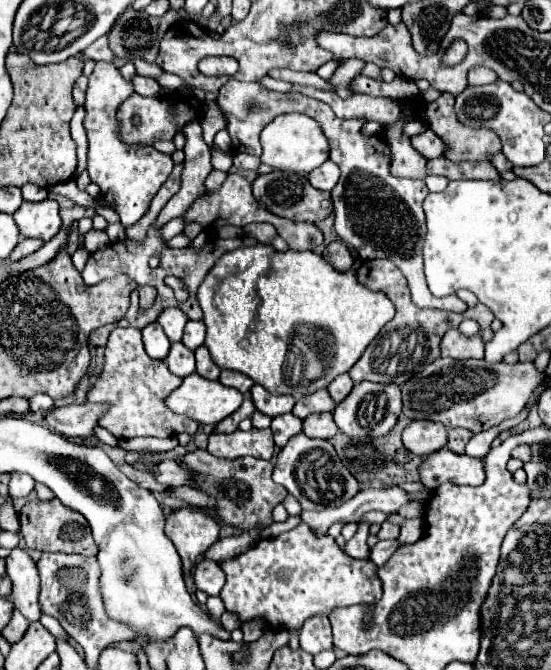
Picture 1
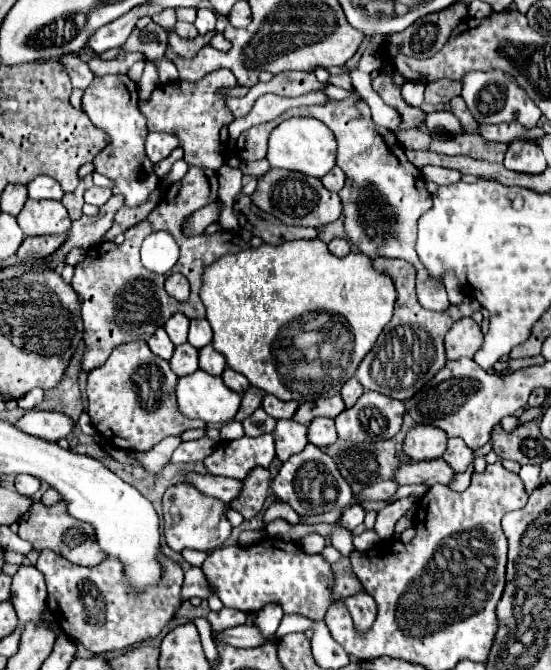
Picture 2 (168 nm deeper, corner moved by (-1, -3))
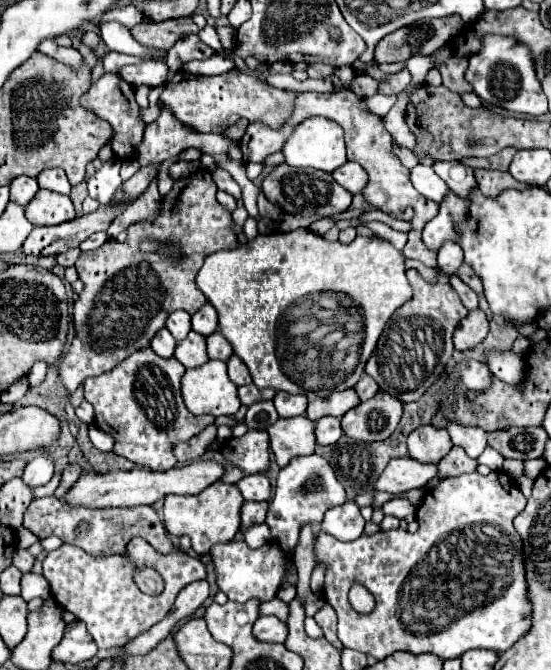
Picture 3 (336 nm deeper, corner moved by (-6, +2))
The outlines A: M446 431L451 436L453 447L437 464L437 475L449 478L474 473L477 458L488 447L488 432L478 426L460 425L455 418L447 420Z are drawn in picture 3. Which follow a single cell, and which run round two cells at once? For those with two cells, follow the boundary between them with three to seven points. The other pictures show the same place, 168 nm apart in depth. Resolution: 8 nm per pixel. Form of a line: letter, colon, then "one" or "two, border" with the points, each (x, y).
A: two, border (453, 445), (460, 446), (475, 460)

